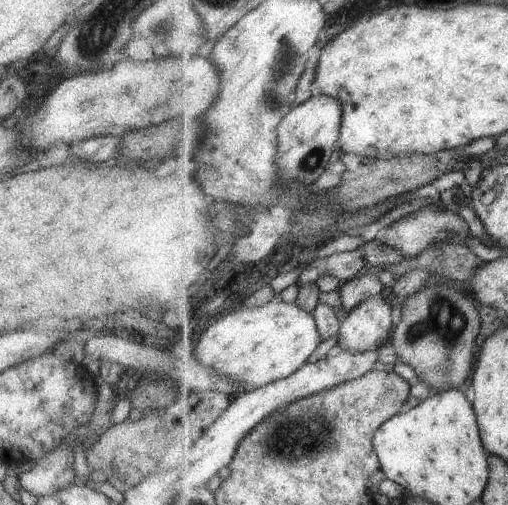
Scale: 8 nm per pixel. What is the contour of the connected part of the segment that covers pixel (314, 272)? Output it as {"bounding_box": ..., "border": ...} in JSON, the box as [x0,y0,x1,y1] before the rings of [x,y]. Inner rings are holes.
{"bounding_box":[297,249,368,284],"border":[[[362,249],[334,252],[334,254],[312,261],[301,272],[297,284],[318,281],[322,275],[333,274],[341,281],[347,282],[358,276],[368,267]]]}

